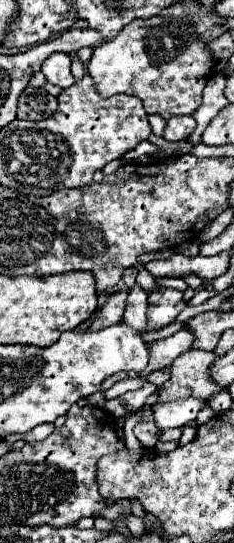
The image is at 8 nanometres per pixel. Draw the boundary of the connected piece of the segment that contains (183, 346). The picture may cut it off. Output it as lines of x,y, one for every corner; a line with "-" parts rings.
185,329
177,331
175,335
171,335
167,339
159,339
155,343
151,343
149,365
143,371
139,371
139,377
147,377
149,373
153,373
157,369
169,367
177,355
189,351
191,343
193,343
193,333
185,331

